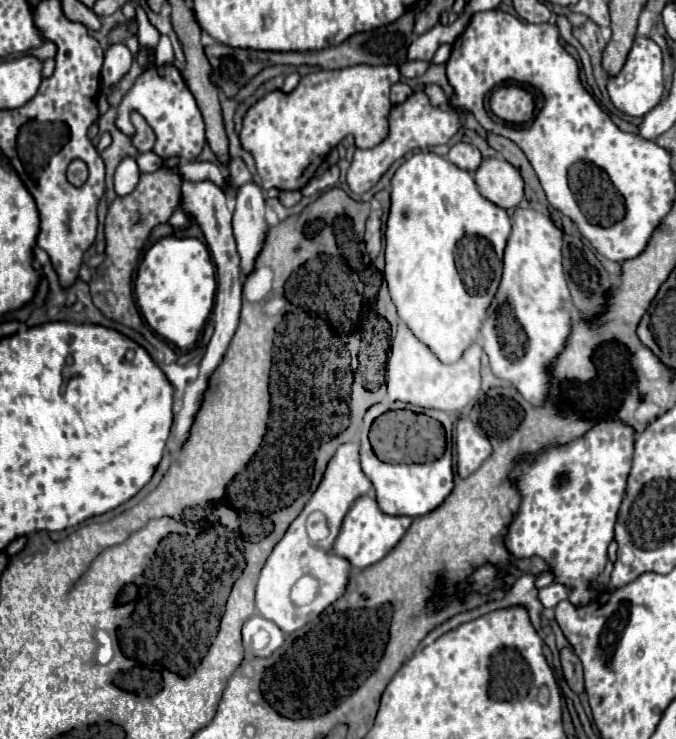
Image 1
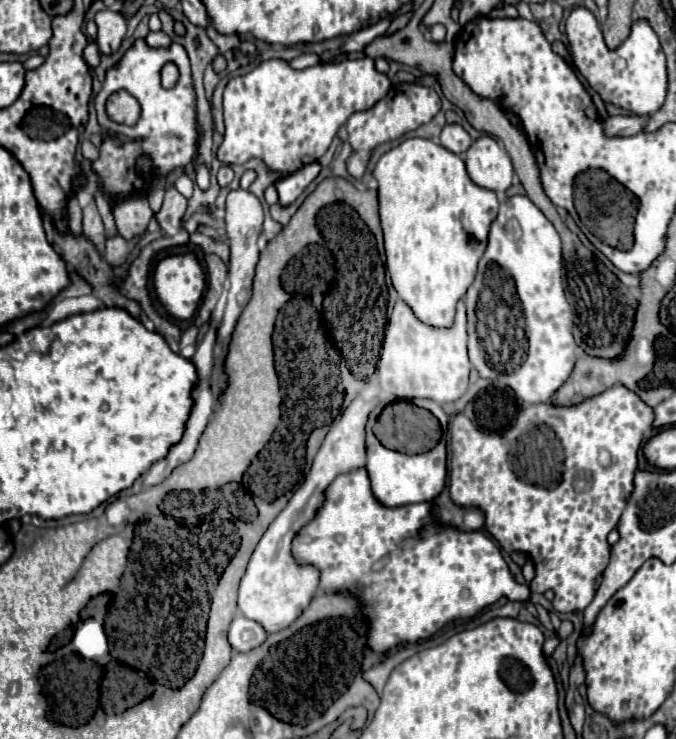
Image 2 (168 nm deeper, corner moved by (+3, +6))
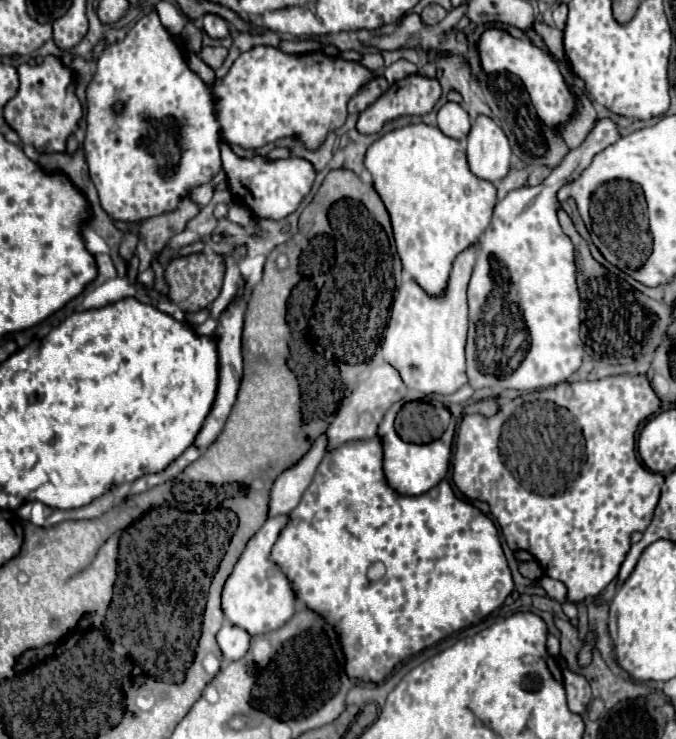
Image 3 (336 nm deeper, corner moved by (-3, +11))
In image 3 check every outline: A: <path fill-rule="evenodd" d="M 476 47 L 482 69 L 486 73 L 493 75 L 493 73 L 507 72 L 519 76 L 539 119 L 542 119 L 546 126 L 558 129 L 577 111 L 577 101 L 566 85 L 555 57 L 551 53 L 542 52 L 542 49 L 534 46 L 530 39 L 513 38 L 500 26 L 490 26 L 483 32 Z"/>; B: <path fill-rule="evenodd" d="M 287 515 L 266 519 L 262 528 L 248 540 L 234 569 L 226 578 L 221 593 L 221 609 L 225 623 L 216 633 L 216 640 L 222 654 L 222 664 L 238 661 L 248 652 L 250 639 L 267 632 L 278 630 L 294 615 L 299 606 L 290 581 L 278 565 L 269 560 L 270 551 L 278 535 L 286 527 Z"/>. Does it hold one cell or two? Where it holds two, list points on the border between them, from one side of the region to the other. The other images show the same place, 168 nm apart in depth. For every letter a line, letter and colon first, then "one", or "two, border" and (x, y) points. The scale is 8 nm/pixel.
A: one
B: two, border (226, 622), (240, 627), (251, 636)

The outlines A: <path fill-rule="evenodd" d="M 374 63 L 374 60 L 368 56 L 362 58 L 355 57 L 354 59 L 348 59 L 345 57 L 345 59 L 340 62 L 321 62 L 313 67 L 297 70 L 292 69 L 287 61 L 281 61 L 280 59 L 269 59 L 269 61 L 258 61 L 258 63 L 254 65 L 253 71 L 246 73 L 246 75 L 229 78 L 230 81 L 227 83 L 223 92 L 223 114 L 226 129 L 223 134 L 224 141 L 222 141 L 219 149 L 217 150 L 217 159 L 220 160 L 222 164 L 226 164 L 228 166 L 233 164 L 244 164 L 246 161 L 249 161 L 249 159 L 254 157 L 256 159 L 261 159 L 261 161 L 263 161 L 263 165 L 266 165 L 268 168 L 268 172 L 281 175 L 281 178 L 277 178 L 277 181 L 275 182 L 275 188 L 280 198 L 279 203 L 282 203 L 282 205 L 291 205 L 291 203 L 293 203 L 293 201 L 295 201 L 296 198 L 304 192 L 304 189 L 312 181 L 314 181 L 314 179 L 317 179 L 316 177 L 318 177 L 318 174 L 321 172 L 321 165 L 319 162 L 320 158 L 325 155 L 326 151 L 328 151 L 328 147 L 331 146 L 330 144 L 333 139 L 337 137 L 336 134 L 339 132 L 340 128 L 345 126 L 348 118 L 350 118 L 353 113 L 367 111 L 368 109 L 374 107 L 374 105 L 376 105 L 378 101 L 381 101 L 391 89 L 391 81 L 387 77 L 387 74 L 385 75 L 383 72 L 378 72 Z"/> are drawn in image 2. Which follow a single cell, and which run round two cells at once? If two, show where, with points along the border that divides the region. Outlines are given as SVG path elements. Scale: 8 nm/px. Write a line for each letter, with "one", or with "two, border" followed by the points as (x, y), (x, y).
A: two, border (318, 162), (314, 161), (305, 164), (294, 172), (281, 177)

